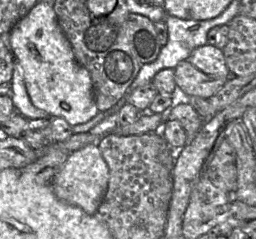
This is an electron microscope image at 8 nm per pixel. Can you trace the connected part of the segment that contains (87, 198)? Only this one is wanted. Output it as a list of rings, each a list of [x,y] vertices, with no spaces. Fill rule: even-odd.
[[[92,143],[71,152],[52,178],[50,185],[59,200],[81,208],[88,215],[94,215],[107,192],[108,182],[108,165],[99,147]]]

